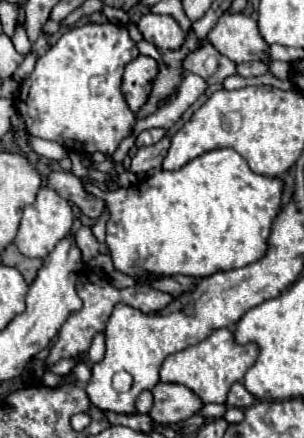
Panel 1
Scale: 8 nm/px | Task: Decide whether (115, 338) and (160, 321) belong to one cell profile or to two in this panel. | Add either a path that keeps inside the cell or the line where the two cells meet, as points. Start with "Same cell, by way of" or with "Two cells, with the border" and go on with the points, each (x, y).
Same cell, by way of (127, 346), (144, 326)

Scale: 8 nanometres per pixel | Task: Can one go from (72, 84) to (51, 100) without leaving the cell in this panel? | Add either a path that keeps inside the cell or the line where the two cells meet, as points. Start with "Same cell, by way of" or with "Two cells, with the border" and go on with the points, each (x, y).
Same cell, by way of (66, 99)

